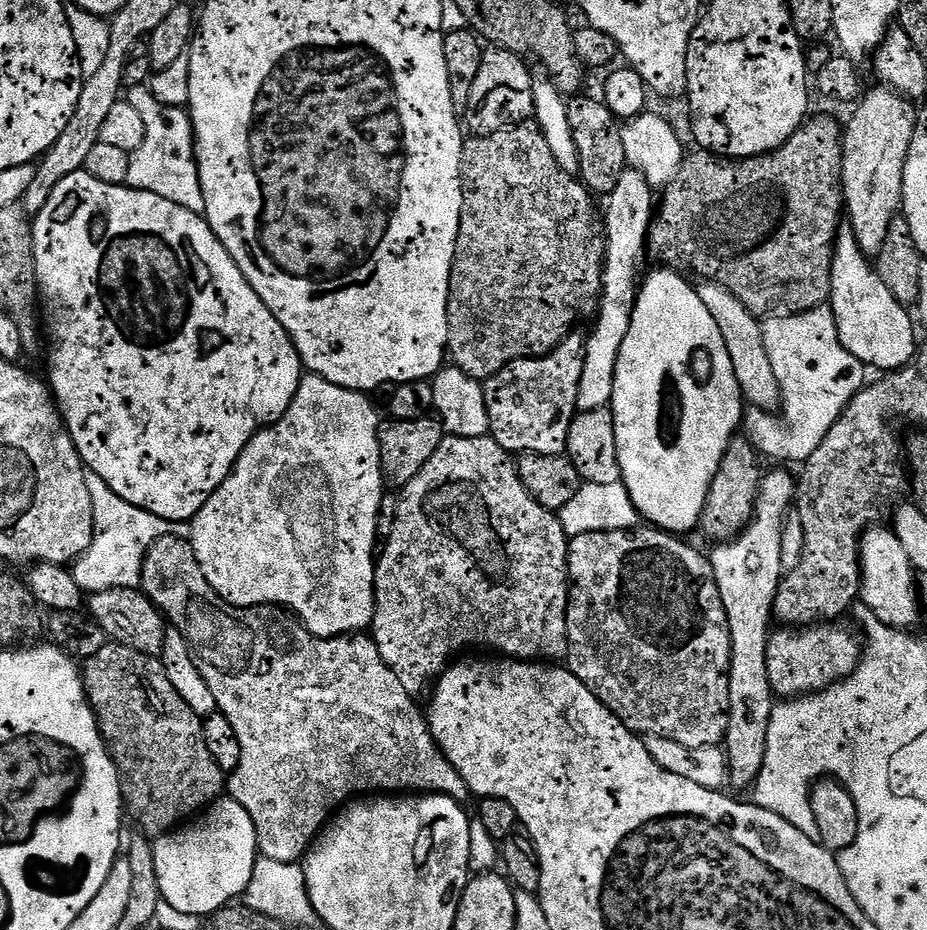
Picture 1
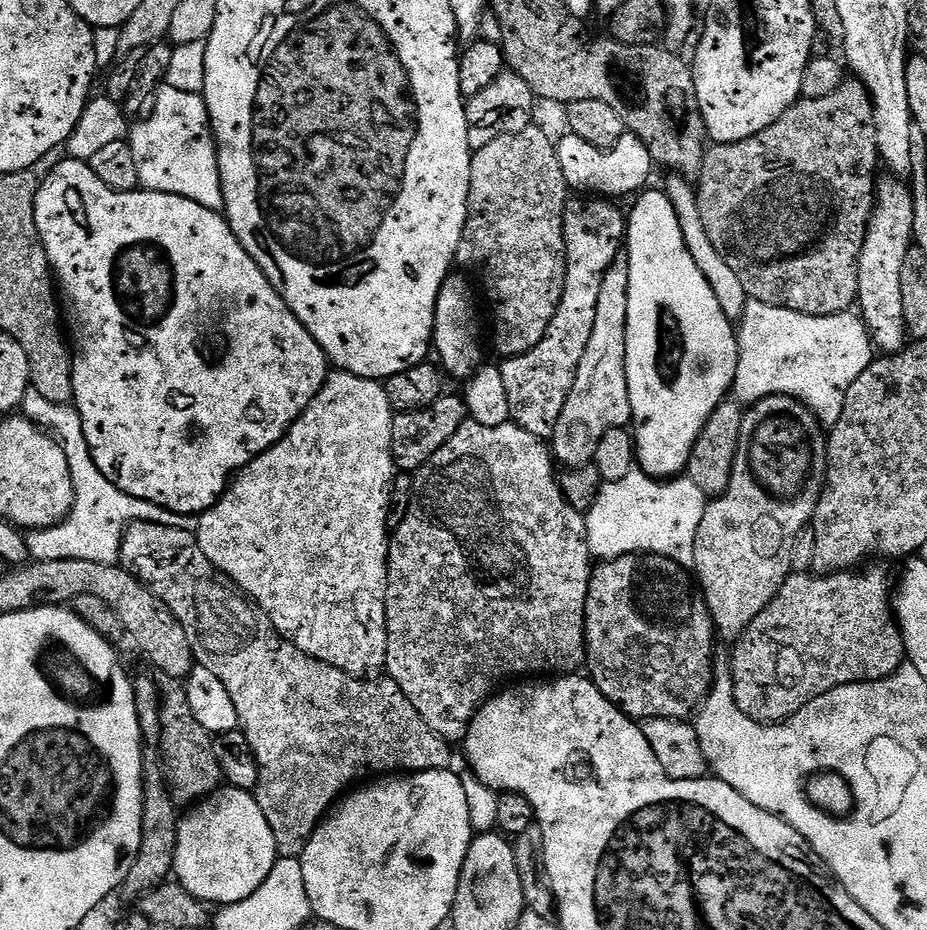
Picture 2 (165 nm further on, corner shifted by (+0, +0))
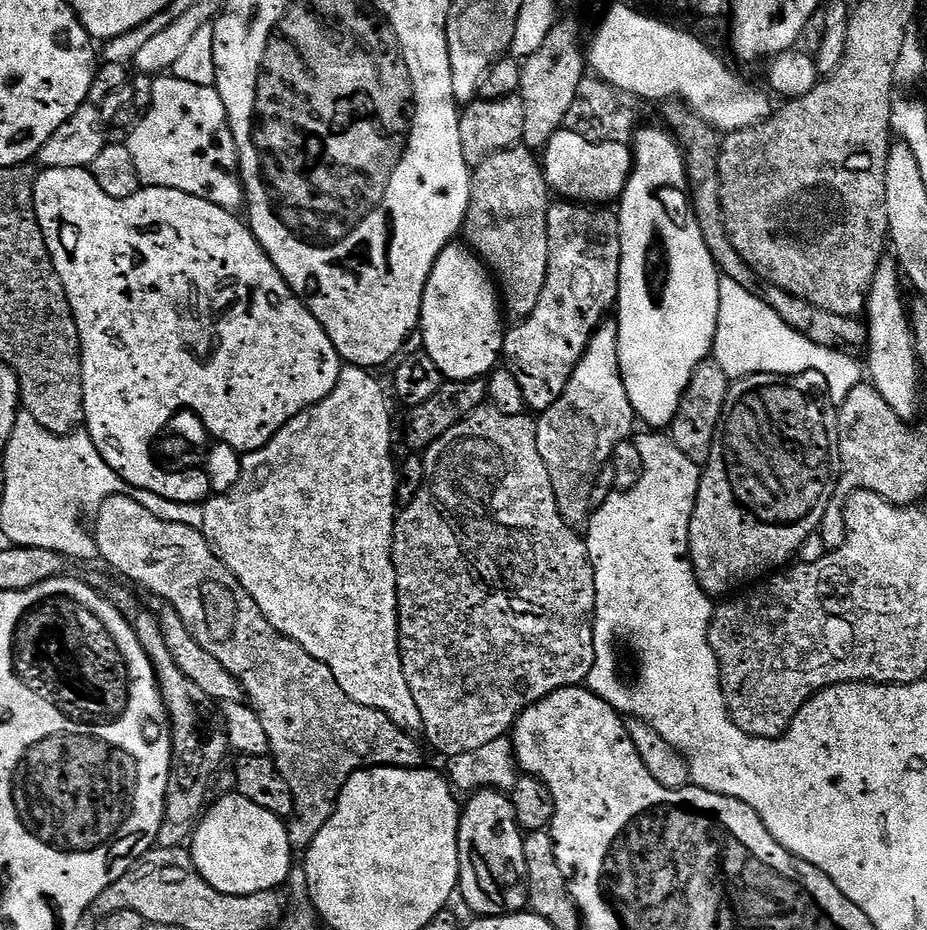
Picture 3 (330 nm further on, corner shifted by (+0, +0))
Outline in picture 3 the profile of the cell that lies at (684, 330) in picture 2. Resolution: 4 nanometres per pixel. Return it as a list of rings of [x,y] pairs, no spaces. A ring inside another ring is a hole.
[[[644,128],[637,134],[636,144],[634,143],[632,174],[618,199],[622,258],[620,259],[620,299],[616,302],[614,312],[614,319],[618,326],[618,362],[622,370],[622,382],[626,386],[630,406],[636,411],[637,417],[641,421],[645,420],[648,423],[645,425],[652,430],[664,430],[671,425],[684,397],[684,391],[690,386],[690,378],[697,368],[712,356],[712,343],[716,340],[716,327],[718,326],[718,298],[722,279],[719,270],[716,269],[714,258],[710,258],[710,250],[706,250],[706,238],[702,238],[702,226],[692,208],[692,197],[688,190],[688,171],[684,165],[684,152],[671,131],[660,128]]]

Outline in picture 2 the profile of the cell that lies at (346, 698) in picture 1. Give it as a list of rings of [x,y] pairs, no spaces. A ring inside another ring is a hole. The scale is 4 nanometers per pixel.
[[[139,520],[128,525],[128,529],[124,531],[124,541],[120,547],[120,560],[130,575],[136,576],[145,586],[151,588],[159,596],[161,602],[171,610],[174,618],[178,618],[178,622],[182,622],[182,626],[186,630],[186,638],[190,638],[193,661],[199,667],[210,670],[210,674],[214,674],[214,678],[218,678],[222,682],[222,686],[226,686],[226,694],[230,694],[230,698],[234,701],[234,710],[238,710],[238,718],[240,719],[239,731],[246,734],[246,738],[254,750],[254,758],[258,762],[260,780],[256,783],[254,795],[262,814],[266,814],[266,822],[270,822],[270,830],[274,834],[274,842],[276,843],[277,857],[294,856],[298,858],[302,855],[308,845],[308,839],[314,834],[314,830],[320,825],[321,820],[353,786],[359,785],[369,778],[383,777],[385,774],[411,774],[413,772],[429,772],[430,770],[448,770],[453,767],[453,745],[438,734],[434,734],[434,730],[430,730],[430,726],[426,726],[426,722],[422,722],[418,710],[414,710],[414,706],[410,703],[410,698],[406,698],[406,694],[402,694],[402,690],[395,682],[387,678],[376,680],[380,678],[351,676],[318,658],[310,658],[310,654],[298,650],[298,646],[294,646],[285,636],[280,635],[278,629],[270,622],[268,615],[253,601],[249,600],[235,584],[231,583],[227,576],[222,575],[212,565],[210,558],[206,558],[206,554],[202,554],[200,544],[196,541],[193,533],[174,526],[155,524],[149,520]]]

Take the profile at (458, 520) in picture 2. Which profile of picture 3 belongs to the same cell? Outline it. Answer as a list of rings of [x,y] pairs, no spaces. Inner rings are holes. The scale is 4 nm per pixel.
[[[491,406],[475,408],[458,426],[446,430],[438,442],[434,442],[422,453],[424,462],[424,484],[416,496],[407,501],[408,509],[401,511],[396,518],[394,534],[392,535],[392,561],[396,571],[396,589],[398,590],[398,618],[400,619],[400,657],[402,670],[406,674],[406,682],[410,686],[410,694],[414,694],[414,703],[418,706],[418,714],[422,714],[423,731],[428,732],[428,740],[436,752],[441,752],[444,758],[467,754],[472,750],[489,745],[494,739],[502,739],[511,733],[518,718],[530,706],[534,706],[542,698],[554,694],[563,688],[574,688],[583,685],[594,666],[594,626],[596,625],[596,591],[594,590],[594,566],[590,562],[588,545],[585,537],[577,529],[571,528],[558,514],[558,502],[554,498],[554,486],[550,482],[550,470],[546,470],[546,462],[542,462],[542,454],[538,454],[538,438],[536,437],[536,420],[531,415],[511,416],[502,414],[502,410]]]

